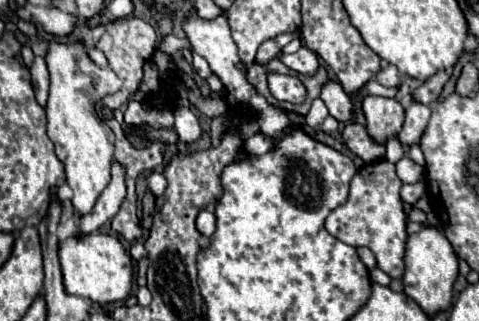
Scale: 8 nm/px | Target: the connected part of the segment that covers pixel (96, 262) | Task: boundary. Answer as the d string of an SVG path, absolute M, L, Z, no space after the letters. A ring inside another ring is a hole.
M86 234L72 236L58 242L58 258L62 266L62 280L66 294L82 296L98 304L126 300L132 288L132 266L130 256L116 236L110 234Z

